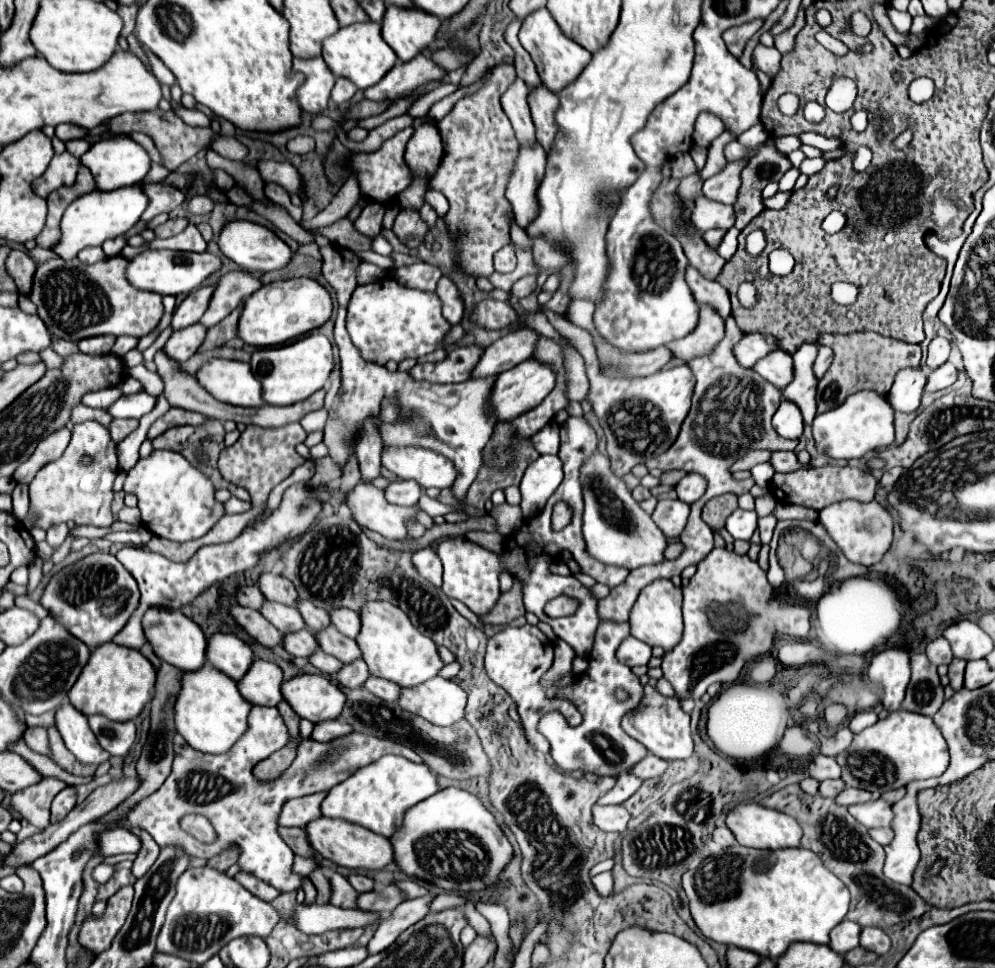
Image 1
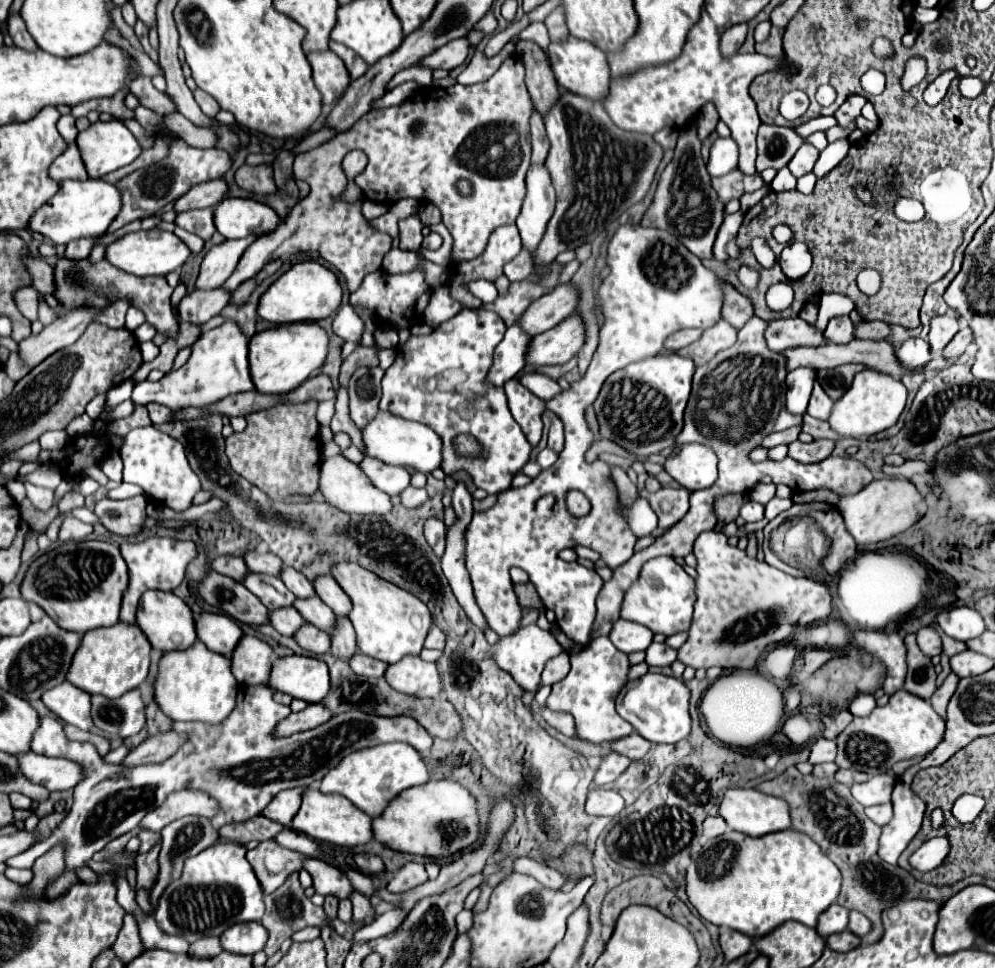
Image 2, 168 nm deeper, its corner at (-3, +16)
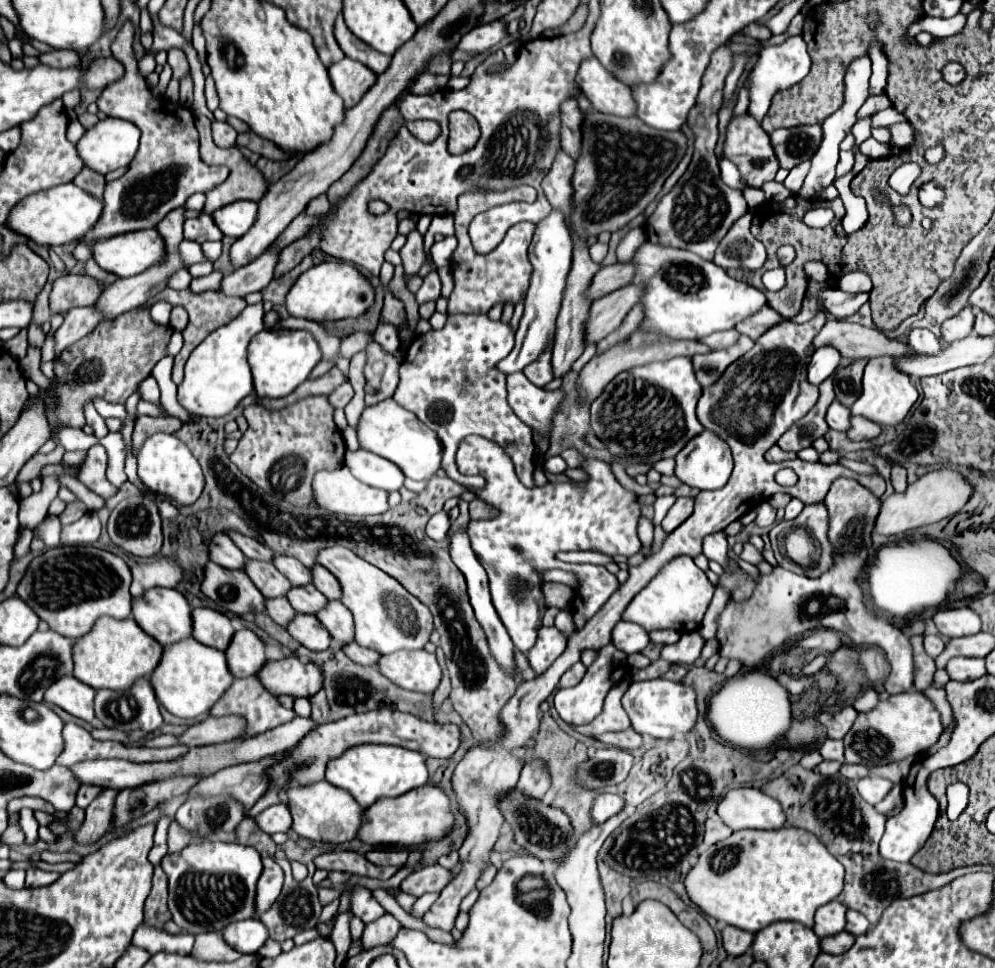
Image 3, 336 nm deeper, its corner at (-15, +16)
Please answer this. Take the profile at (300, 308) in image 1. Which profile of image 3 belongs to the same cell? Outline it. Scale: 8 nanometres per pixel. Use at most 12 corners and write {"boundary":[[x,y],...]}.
{"boundary":[[347,262],[303,272],[287,312],[313,322],[357,318],[371,284]]}

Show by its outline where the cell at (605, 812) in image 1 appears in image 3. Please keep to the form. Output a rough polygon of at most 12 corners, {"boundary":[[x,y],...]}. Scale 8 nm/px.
{"boundary":[[599,794],[591,818],[605,822],[619,814],[625,800],[617,794]]}

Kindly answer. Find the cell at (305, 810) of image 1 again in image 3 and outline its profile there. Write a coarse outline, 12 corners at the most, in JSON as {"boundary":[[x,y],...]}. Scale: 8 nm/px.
{"boundary":[[287,802],[265,808],[255,816],[267,832],[289,832],[291,810]]}

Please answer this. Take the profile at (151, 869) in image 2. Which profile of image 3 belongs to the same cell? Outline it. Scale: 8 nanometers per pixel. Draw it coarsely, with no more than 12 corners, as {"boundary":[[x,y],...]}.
{"boundary":[[155,866],[153,888],[145,900],[145,922],[163,928],[167,874]]}

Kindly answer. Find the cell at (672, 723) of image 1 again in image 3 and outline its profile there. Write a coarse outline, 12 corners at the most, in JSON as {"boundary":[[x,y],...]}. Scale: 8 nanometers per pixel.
{"boundary":[[633,682],[623,708],[639,734],[669,740],[697,724],[695,690]]}

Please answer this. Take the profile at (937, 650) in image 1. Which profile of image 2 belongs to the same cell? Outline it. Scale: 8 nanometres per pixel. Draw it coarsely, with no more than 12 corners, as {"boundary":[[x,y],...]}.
{"boundary":[[931,628],[917,632],[917,646],[929,658],[941,654],[939,634]]}

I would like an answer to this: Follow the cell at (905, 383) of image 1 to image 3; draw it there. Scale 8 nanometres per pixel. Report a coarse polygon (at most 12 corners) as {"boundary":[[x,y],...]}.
{"boundary":[[913,328],[909,346],[915,352],[941,350],[937,336],[925,328]]}

